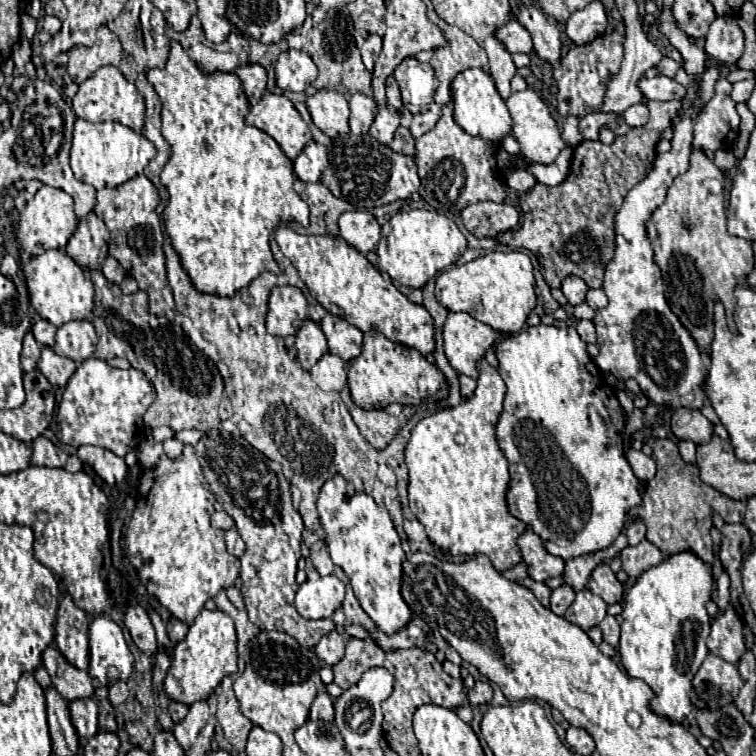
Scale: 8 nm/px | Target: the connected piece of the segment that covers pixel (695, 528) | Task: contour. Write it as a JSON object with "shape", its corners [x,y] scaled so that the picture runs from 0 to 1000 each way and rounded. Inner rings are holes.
{"shape":[[[861,579],[864,608],[869,614],[869,627],[856,638],[851,667],[840,669],[832,683],[848,685],[856,693],[856,714],[864,717],[877,733],[896,733],[901,728],[917,728],[930,743],[943,743],[940,720],[940,680],[951,677],[959,692],[980,692],[985,680],[985,664],[967,661],[948,651],[938,640],[927,638],[919,614],[906,614],[898,603],[898,593],[885,579]]]}

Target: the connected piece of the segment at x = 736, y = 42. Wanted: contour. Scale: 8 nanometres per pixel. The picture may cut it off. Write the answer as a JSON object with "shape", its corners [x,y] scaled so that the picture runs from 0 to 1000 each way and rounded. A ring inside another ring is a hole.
{"shape":[[[951,21],[940,29],[933,69],[948,82],[972,90],[975,79],[983,74],[983,42],[972,24]]]}

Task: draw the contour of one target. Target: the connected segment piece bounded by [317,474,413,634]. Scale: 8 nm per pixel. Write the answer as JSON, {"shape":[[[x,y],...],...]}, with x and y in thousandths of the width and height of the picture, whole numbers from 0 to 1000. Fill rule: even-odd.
{"shape":[[[446,627],[425,646],[419,675],[425,696],[433,706],[430,717],[438,741],[459,759],[478,804],[488,812],[488,817],[504,836],[522,839],[533,833],[544,823],[546,810],[530,788],[536,730],[530,725],[530,714],[520,698],[512,672],[499,669],[491,656],[464,648],[456,632]]]}

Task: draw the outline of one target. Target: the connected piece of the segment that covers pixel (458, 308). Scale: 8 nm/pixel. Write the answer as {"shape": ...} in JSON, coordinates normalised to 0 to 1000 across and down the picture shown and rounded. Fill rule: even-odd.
{"shape":[[[649,333],[612,352],[594,354],[578,365],[575,392],[597,413],[618,413],[628,423],[671,442],[692,434],[700,413],[708,407],[708,365],[702,341],[692,333]]]}

